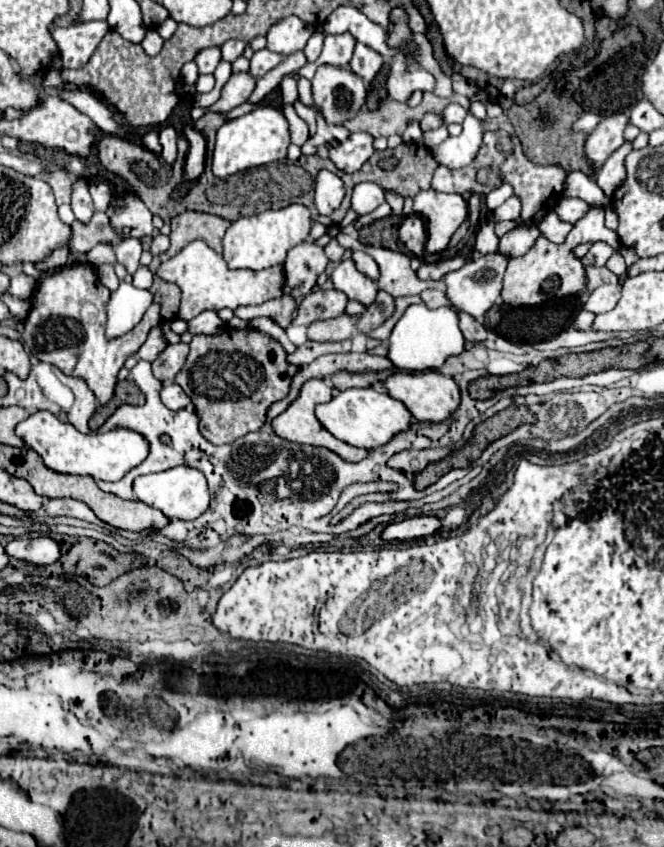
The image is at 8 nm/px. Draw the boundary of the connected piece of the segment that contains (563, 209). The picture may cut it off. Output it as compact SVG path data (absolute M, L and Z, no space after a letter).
M561 197L555 205L555 211L559 215L561 221L567 221L567 223L577 223L581 217L587 215L589 211L589 205L581 199L571 199L571 197Z

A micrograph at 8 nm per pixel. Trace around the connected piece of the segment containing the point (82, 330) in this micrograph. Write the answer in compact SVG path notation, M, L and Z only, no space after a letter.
M71 265L57 269L51 277L39 281L39 287L33 297L33 307L25 319L23 345L39 361L55 365L65 375L83 379L89 389L95 393L99 405L105 405L115 395L117 373L125 361L139 351L149 329L159 325L159 305L153 303L147 309L147 315L125 335L107 339L107 287L101 285L93 265Z

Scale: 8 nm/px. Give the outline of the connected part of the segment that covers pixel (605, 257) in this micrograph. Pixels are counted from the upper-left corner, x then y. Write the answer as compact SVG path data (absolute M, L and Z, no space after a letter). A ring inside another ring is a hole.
M593 243L593 247L589 249L589 253L581 259L585 267L593 265L593 267L605 267L605 263L609 261L609 257L615 253L613 247L605 245L605 243Z

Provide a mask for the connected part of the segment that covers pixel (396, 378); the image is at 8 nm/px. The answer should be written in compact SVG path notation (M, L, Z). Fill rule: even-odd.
M425 371L425 373L395 373L391 375L385 383L389 389L389 395L397 401L401 401L411 415L417 421L425 421L425 423L441 423L445 419L449 419L453 415L453 411L457 411L457 407L461 405L461 391L457 387L457 383L451 377L441 375L439 371Z

